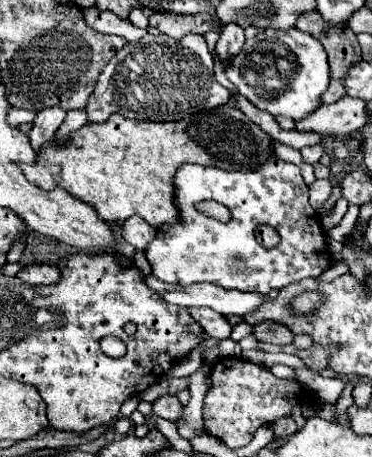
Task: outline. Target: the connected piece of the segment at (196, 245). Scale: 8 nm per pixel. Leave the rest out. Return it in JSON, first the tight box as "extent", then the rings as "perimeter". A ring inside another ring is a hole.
{"extent":[145,159,331,293],"perimeter":[[[273,159],[271,163],[259,167],[257,171],[225,171],[225,169],[203,167],[203,165],[185,165],[185,167],[179,167],[179,171],[175,173],[175,187],[177,187],[177,207],[181,211],[181,221],[175,225],[159,227],[157,237],[145,249],[147,261],[157,279],[179,285],[207,281],[207,283],[221,285],[225,289],[269,293],[273,289],[279,291],[289,283],[301,281],[305,277],[319,277],[325,269],[329,269],[331,255],[321,229],[321,217],[309,205],[307,185],[297,165],[291,165],[279,159]],[[209,199],[229,207],[233,215],[229,223],[221,223],[195,209],[195,203],[209,201]],[[259,223],[267,223],[279,231],[281,243],[277,247],[263,249],[255,241],[255,227]]]}

